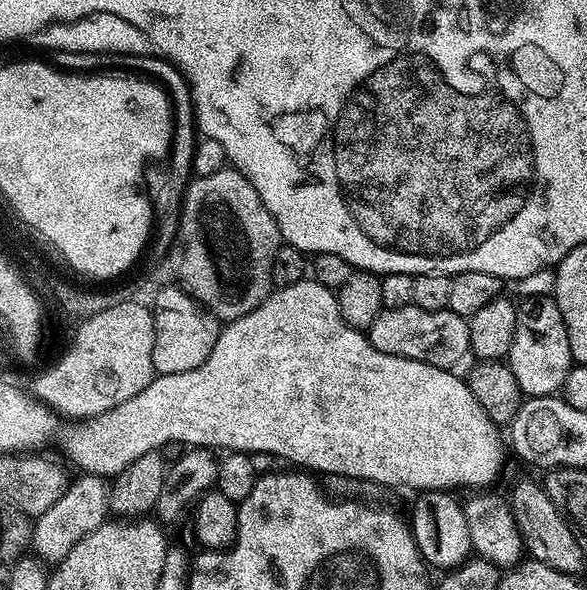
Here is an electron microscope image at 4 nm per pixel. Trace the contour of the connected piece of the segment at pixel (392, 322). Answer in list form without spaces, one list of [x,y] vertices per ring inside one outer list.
[[[411,304],[397,309],[384,309],[366,331],[368,342],[386,355],[398,355],[421,361],[439,369],[452,369],[470,353],[470,331],[465,318],[454,315],[448,308],[442,311],[422,311]]]

